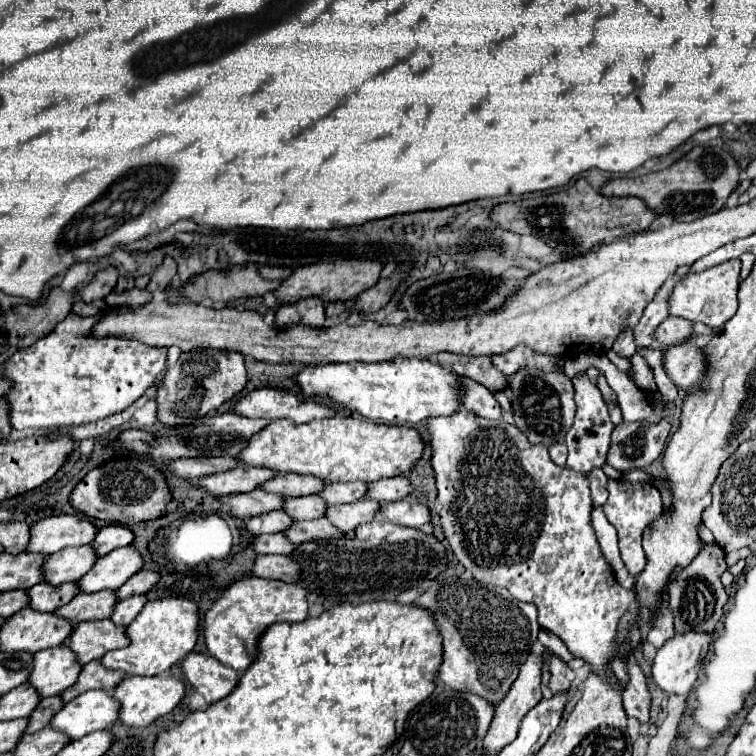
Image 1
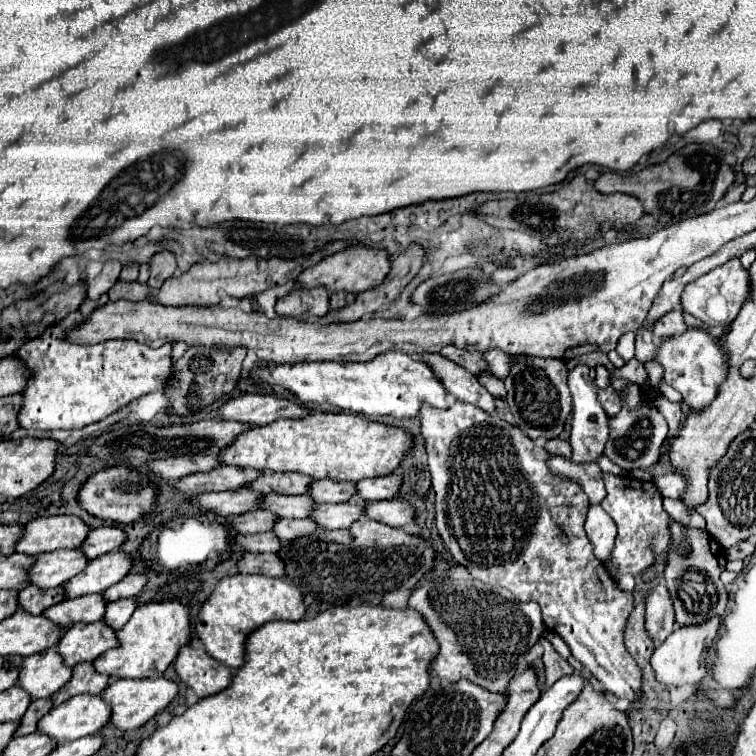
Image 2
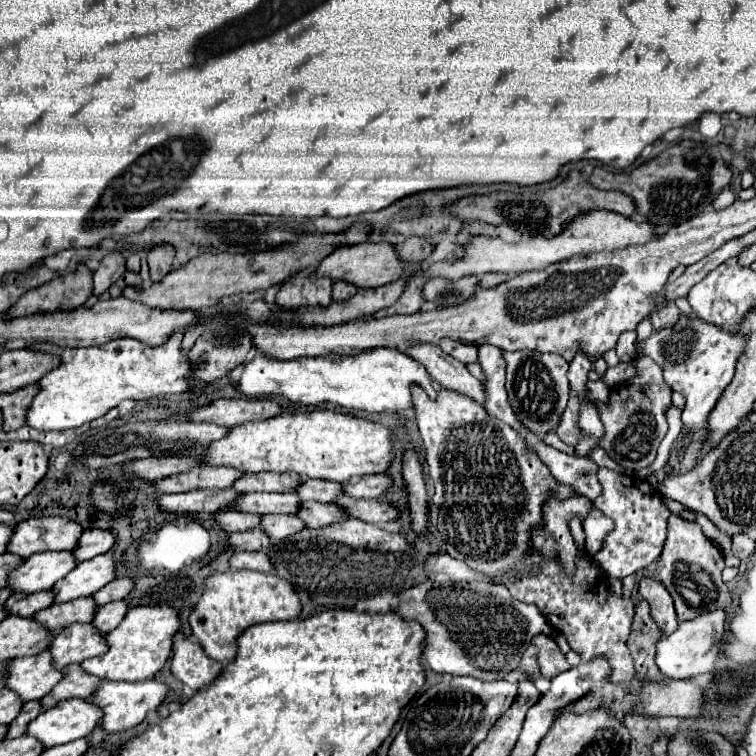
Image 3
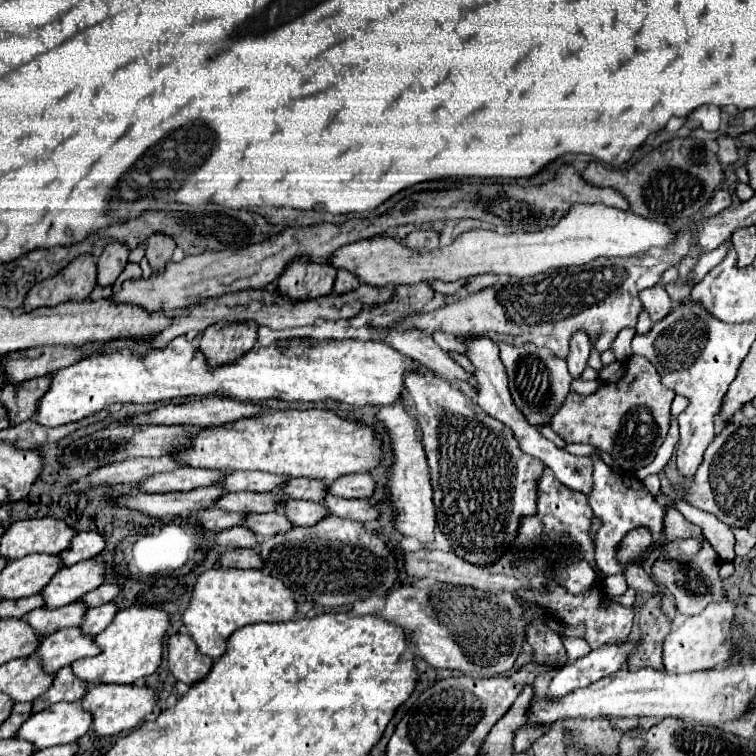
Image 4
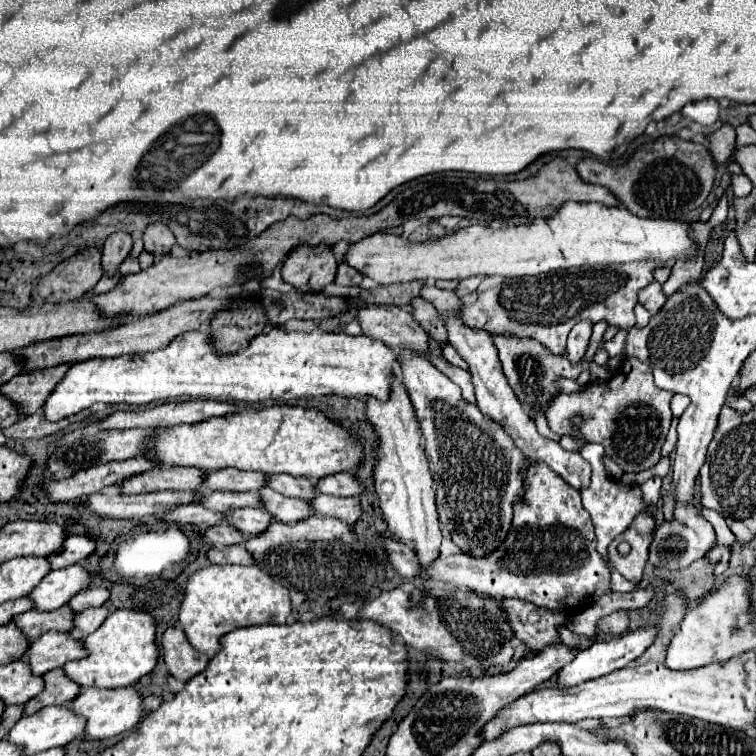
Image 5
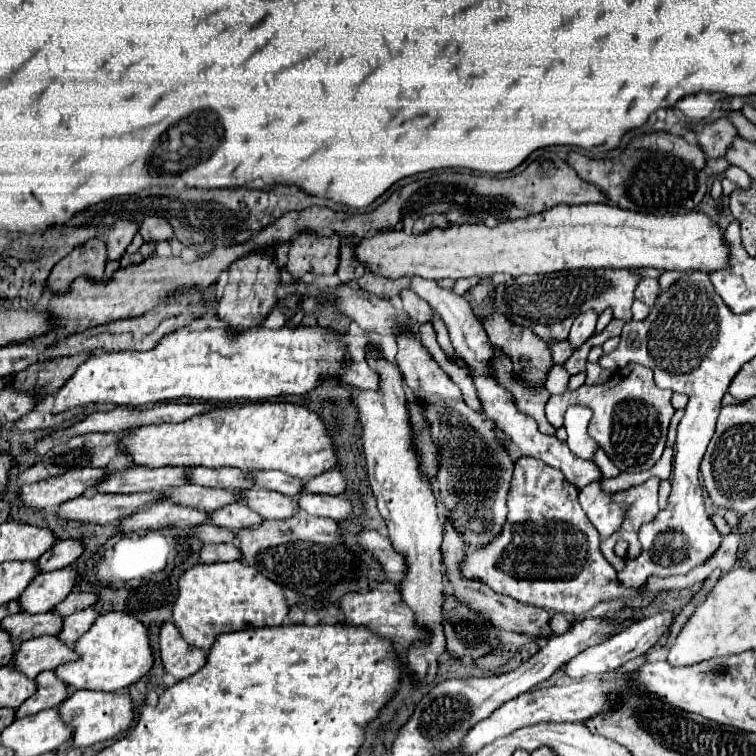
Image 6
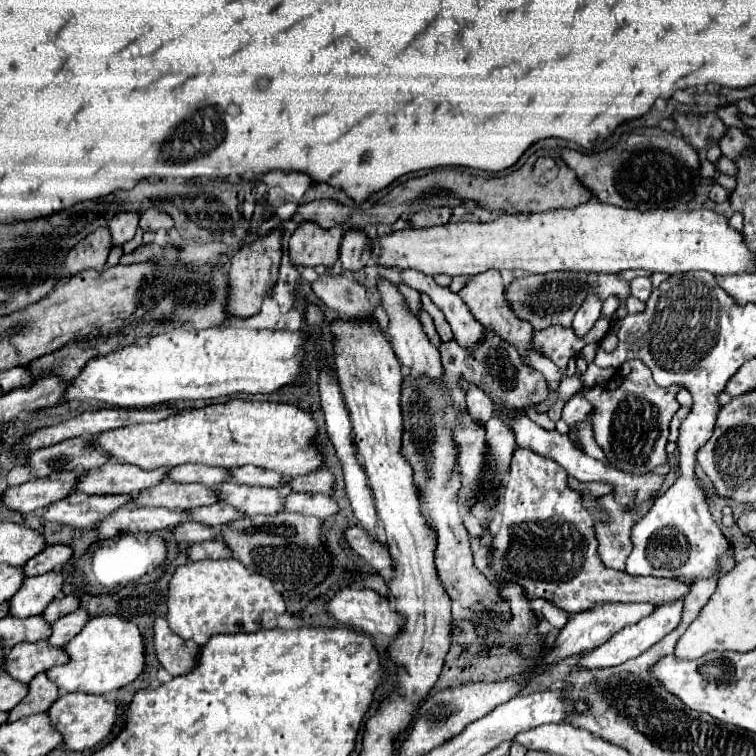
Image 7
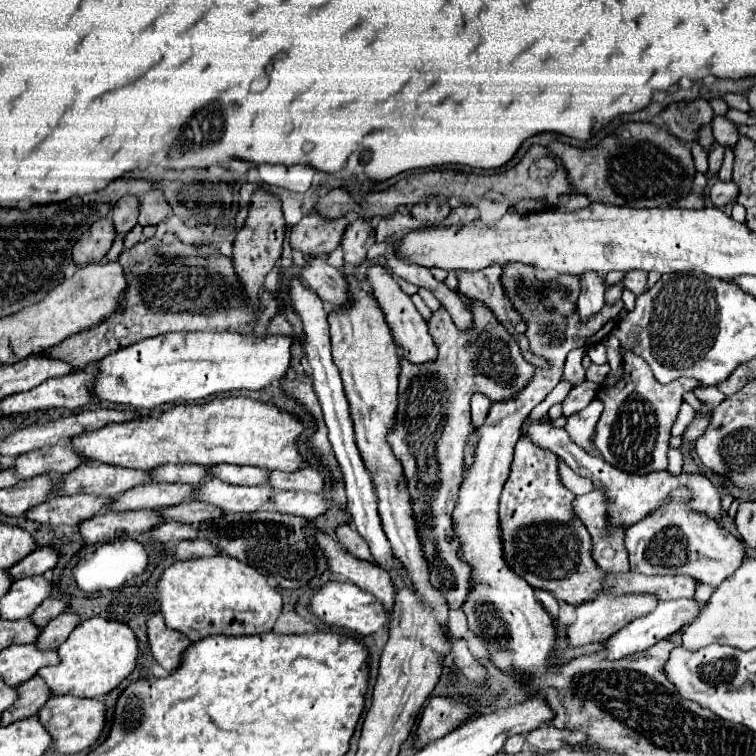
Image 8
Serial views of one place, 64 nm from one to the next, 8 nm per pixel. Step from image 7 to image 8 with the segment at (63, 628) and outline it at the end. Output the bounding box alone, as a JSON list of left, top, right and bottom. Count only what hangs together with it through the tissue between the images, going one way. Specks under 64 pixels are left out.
[36,614,78,650]

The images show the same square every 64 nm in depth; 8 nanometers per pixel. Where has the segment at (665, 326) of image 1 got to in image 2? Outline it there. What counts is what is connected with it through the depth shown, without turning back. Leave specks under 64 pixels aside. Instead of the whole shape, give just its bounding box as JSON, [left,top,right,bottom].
[652,308,688,338]

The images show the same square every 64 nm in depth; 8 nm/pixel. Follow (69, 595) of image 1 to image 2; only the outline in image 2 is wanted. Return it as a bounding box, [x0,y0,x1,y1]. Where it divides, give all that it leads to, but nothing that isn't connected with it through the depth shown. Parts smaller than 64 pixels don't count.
[18,586,64,614]

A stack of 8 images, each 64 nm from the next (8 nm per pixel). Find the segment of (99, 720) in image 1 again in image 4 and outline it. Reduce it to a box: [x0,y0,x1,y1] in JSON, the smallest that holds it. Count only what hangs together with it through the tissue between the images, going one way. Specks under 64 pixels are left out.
[14,702,90,750]

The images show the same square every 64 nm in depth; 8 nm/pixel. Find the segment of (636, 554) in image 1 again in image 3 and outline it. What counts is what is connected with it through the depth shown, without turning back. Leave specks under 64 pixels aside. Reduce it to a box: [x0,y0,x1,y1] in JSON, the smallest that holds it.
[594,468,670,578]

